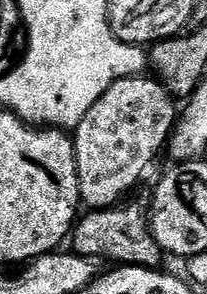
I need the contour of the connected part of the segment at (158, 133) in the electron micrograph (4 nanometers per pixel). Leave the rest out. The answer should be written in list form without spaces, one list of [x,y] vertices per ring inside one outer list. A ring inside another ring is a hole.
[[[142,74],[116,80],[103,94],[103,98],[99,98],[99,102],[95,102],[91,110],[87,110],[73,136],[81,202],[86,209],[111,208],[126,199],[124,196],[140,182],[141,175],[149,168],[149,163],[163,152],[175,131],[179,108],[173,104],[176,104],[175,97],[161,85],[160,80]]]

